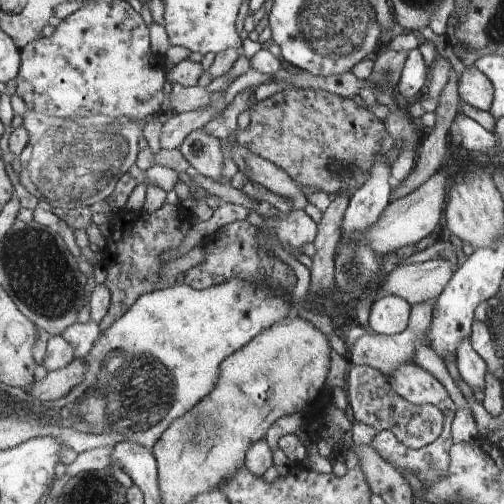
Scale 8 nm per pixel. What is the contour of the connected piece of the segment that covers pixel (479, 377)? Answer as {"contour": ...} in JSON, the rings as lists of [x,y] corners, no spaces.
{"contour":[[[469,336],[464,338],[460,342],[460,346],[456,348],[456,362],[459,374],[474,394],[485,388],[487,365],[481,356],[474,351]]]}

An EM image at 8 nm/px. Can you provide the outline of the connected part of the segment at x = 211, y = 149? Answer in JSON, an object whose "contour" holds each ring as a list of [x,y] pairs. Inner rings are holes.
{"contour":[[[196,130],[192,132],[181,145],[181,154],[189,162],[189,166],[195,168],[200,175],[210,177],[214,181],[223,178],[224,154],[221,142],[204,132]]]}

